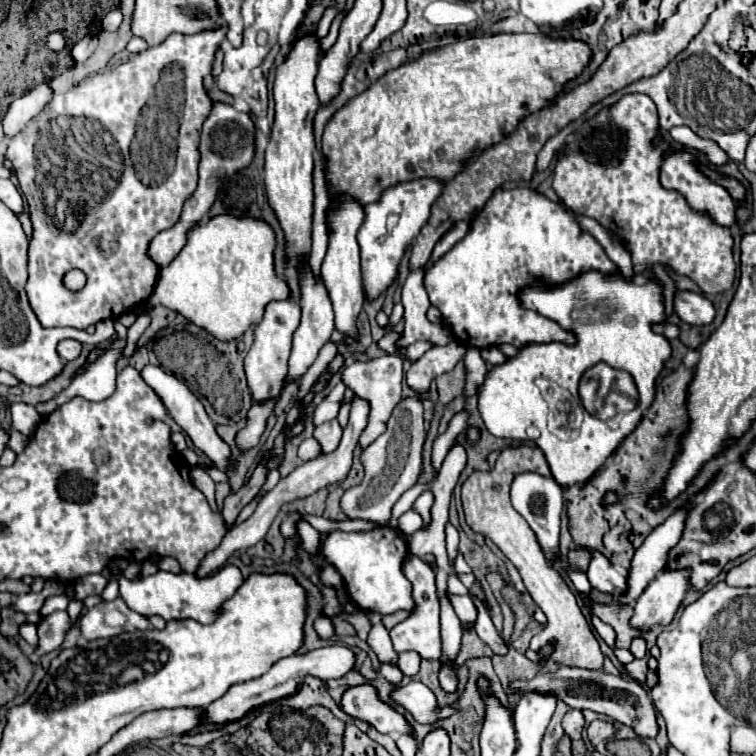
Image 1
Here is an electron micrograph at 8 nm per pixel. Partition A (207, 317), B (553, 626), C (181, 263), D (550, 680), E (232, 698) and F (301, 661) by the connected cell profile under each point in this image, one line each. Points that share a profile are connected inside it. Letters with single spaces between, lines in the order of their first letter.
A C
B
D
E F

